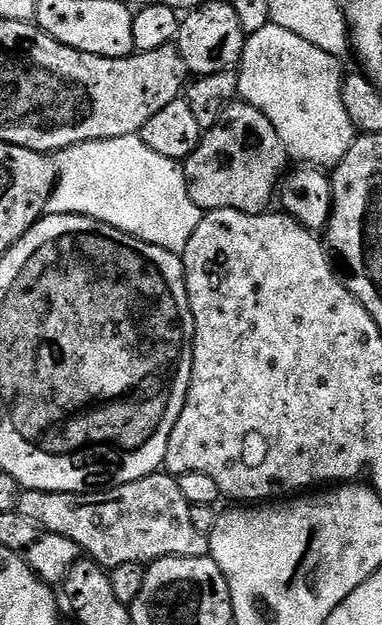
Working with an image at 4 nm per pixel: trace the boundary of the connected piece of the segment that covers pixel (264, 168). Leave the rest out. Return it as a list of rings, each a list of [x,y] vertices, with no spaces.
[[[236,102],[223,111],[217,126],[202,133],[197,150],[187,157],[182,169],[189,198],[200,210],[220,208],[257,216],[268,211],[267,203],[276,195],[286,164],[288,154],[269,118],[251,104]]]

